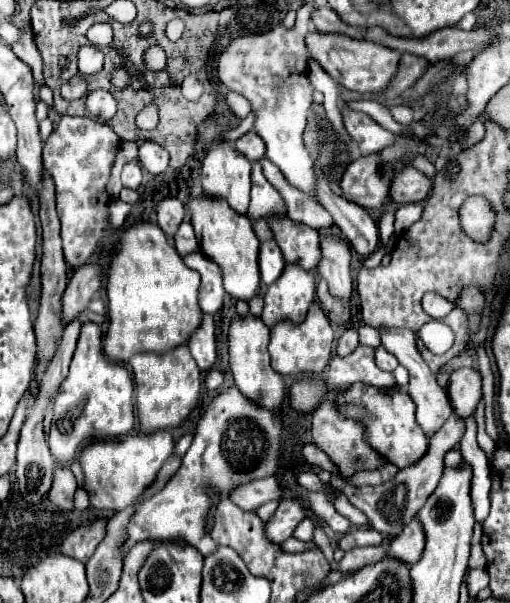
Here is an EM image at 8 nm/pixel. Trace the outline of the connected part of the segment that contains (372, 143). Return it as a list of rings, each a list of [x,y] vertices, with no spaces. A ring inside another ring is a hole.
[[[342,106],[340,112],[342,112],[346,132],[350,134],[350,138],[354,142],[358,142],[364,156],[380,152],[382,148],[392,144],[392,140],[394,140],[392,132],[388,132],[386,128],[376,124],[368,114],[356,112],[356,110],[348,108],[348,106]]]

